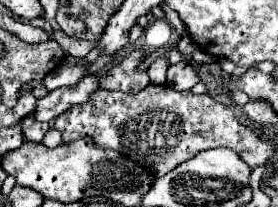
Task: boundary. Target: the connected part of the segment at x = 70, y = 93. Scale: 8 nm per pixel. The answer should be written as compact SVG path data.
M87 74L87 78L81 78L75 86L57 88L57 90L49 92L45 98L37 100L35 116L37 116L37 120L51 122L59 114L69 110L71 106L77 106L77 104L91 100L91 94L95 94L97 88L99 88L99 76Z

